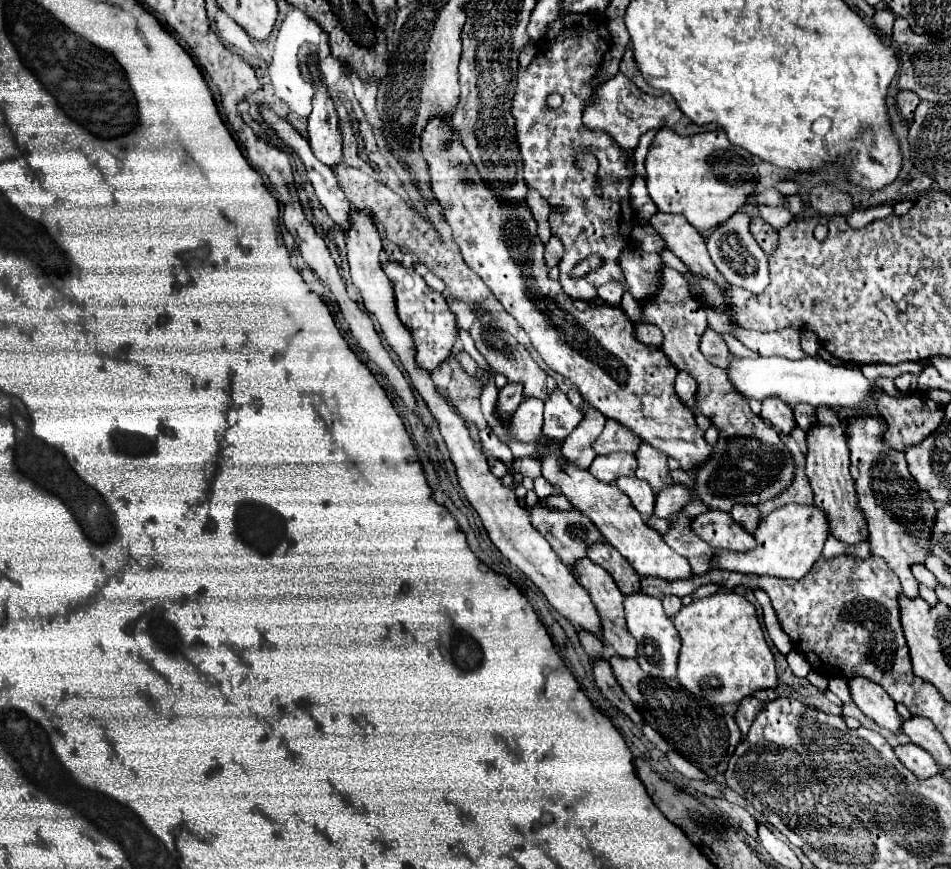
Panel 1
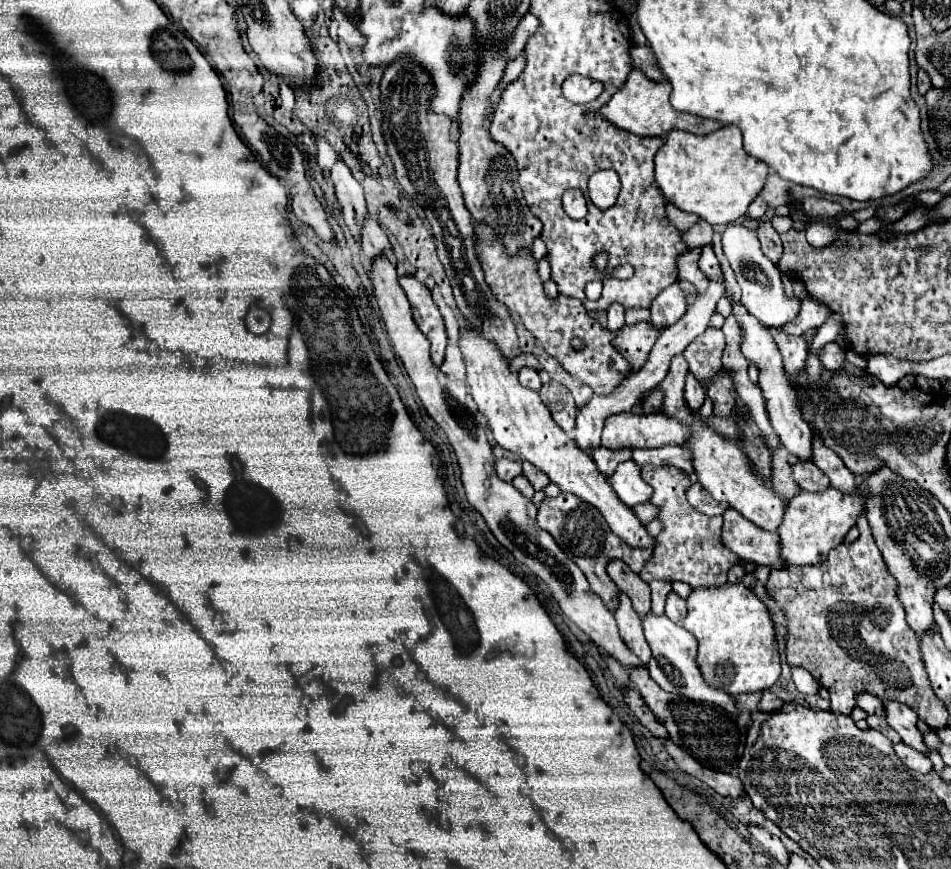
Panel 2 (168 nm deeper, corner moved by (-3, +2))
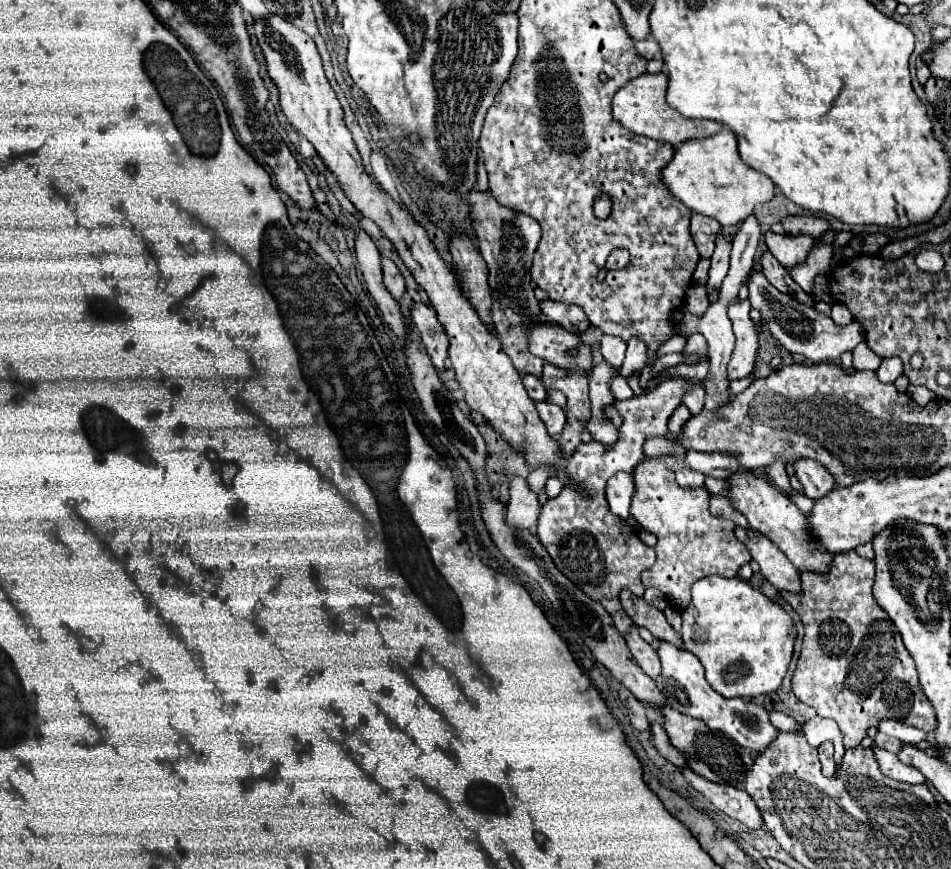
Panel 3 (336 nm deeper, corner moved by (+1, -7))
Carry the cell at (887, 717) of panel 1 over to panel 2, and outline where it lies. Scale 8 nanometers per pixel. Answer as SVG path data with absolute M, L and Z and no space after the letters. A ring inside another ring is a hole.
M884 702L886 706L886 722L902 736L902 742L912 746L914 750L926 754L928 748L924 744L924 736L922 732L916 728L916 722L918 722L918 716L914 714L912 708L908 708L906 704L900 704L900 702Z

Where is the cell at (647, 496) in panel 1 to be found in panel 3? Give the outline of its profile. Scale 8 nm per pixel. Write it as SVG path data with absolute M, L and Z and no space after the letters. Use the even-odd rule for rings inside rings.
M618 473L606 485L606 499L608 499L610 511L618 515L620 519L626 519L630 515L634 487L636 483L634 483L632 473Z

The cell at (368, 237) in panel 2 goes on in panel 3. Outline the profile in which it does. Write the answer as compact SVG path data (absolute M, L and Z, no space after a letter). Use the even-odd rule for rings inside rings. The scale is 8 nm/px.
M382 255L382 275L384 275L384 285L386 285L386 289L392 293L392 297L394 297L396 301L400 301L400 297L402 297L402 293L404 293L404 289L406 289L406 287L404 287L404 279L402 279L396 263L394 263L392 259L384 257L384 255Z

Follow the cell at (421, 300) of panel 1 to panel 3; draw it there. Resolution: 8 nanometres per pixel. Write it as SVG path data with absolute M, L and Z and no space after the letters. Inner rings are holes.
M414 303L410 309L412 323L422 339L422 345L426 353L432 359L432 365L442 371L444 369L444 359L448 357L448 339L444 333L444 327L438 323L434 311L430 305L424 303Z

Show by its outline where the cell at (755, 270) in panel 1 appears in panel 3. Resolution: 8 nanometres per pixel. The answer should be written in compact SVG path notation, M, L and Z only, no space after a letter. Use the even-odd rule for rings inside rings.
M752 271L748 279L748 301L752 309L758 309L762 315L764 325L768 331L782 341L786 351L800 353L804 355L810 363L834 363L840 359L842 353L852 351L858 343L862 343L862 327L858 323L850 323L846 327L838 327L832 323L830 315L816 313L812 307L806 307L804 303L796 301L794 297L778 291L768 279L764 277L762 271Z

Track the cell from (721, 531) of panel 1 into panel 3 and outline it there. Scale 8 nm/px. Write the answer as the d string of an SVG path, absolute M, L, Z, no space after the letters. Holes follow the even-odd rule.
M736 527L736 537L748 547L752 559L760 565L760 573L778 589L778 591L800 591L800 573L790 563L790 559L770 543L762 533L750 527Z

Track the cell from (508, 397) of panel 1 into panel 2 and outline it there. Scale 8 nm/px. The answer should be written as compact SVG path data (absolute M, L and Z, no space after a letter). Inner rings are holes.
M522 368L520 372L520 382L526 386L526 388L532 388L534 392L540 392L542 388L542 380L538 376L538 372L534 368Z

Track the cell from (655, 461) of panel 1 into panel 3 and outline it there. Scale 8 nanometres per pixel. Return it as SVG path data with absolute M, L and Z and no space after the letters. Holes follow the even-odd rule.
M644 459L634 469L634 481L636 493L630 513L642 529L658 537L654 547L658 555L656 563L642 573L644 587L660 589L672 601L672 605L684 609L690 603L690 587L698 579L710 575L736 577L738 567L750 561L750 553L734 535L736 525L710 515L708 491L704 487L678 487L674 473L666 471L666 467L658 467L658 463L650 463L650 459Z

